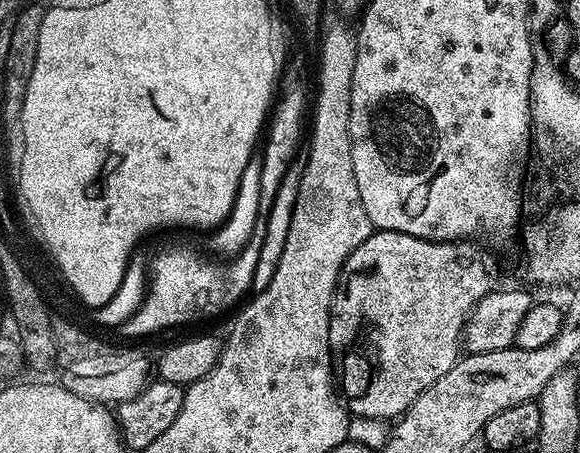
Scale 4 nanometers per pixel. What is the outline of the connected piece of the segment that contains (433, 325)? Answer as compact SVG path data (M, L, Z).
M381 229L381 230L379 230L379 231L373 231L373 232L372 232L372 234L370 234L370 235L369 235L369 237L368 237L368 238L367 238L367 239L366 239L366 240L365 240L365 241L363 241L363 243L362 243L362 244L360 244L360 245L359 245L359 246L358 246L358 247L354 247L354 251L353 251L353 252L352 252L352 254L351 254L351 255L350 255L350 256L349 256L349 257L348 257L348 258L347 258L347 259L345 259L345 260L344 260L344 265L343 265L343 266L342 266L342 268L340 268L340 278L339 278L339 279L337 279L337 280L336 280L336 290L335 290L335 291L334 291L334 295L333 295L333 296L332 296L332 306L331 306L331 307L330 307L330 311L329 311L329 312L328 312L328 314L329 314L329 315L330 315L330 327L329 327L329 328L328 328L328 349L329 349L329 351L330 351L330 352L332 352L332 372L333 372L333 374L334 374L334 381L335 381L335 384L336 384L336 385L337 385L337 386L338 386L338 389L339 389L339 392L340 392L340 393L341 393L341 394L342 394L342 397L343 397L343 400L344 400L344 401L345 401L345 402L346 402L346 408L347 408L347 410L348 410L348 412L349 412L349 414L352 414L352 415L355 415L355 416L358 416L358 417L377 417L377 418L378 418L378 420L379 420L379 421L388 421L388 420L389 420L389 419L396 419L396 418L399 418L399 417L400 417L400 416L401 416L401 415L402 415L402 414L404 414L404 412L406 412L406 410L408 410L408 409L409 409L409 407L411 407L411 405L412 405L412 404L413 404L413 403L414 403L414 399L418 399L418 395L422 395L422 391L426 391L426 387L430 387L430 386L431 386L431 385L432 385L432 384L433 384L433 383L434 383L434 382L435 382L435 381L437 381L437 380L438 380L438 379L442 379L442 375L446 375L446 371L450 371L450 367L454 367L454 363L455 363L455 362L456 362L456 361L458 361L458 360L460 360L460 358L461 358L461 356L462 356L462 338L463 338L463 335L464 335L464 325L465 325L465 324L466 324L466 322L467 322L467 321L468 321L468 316L469 316L469 315L470 315L470 314L471 314L471 313L472 313L472 308L474 308L474 307L475 307L475 306L476 306L476 304L477 304L477 303L478 303L478 302L479 302L479 301L481 301L481 300L482 300L482 299L483 299L483 297L482 297L482 296L481 296L481 295L480 295L480 289L484 289L484 285L476 285L476 250L477 250L477 249L478 249L478 248L480 248L480 247L481 247L481 246L480 246L480 245L479 245L479 246L477 246L477 247L476 247L476 248L474 248L474 249L468 249L468 239L465 239L465 240L464 240L464 249L452 249L452 247L453 247L453 245L454 245L454 244L455 244L455 243L456 243L456 242L455 242L455 241L427 241L427 240L426 240L426 239L418 239L418 238L417 238L417 237L415 237L415 236L414 236L414 235L406 235L406 234L405 234L405 233L399 233L399 232L398 232L398 231L386 231L386 230L385 230L385 229Z

